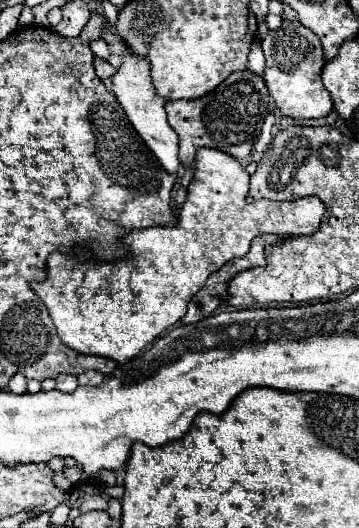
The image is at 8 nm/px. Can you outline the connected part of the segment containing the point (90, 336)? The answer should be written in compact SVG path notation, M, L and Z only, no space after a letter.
M199 148L195 156L195 174L187 188L187 200L179 212L177 226L131 230L121 238L121 244L127 248L127 254L121 260L97 260L87 244L73 246L71 252L51 252L47 258L47 278L43 282L33 282L31 288L45 302L61 342L75 352L107 356L119 364L125 364L135 358L153 338L177 324L185 316L189 300L201 290L205 280L225 262L245 256L255 236L313 234L319 230L325 214L325 204L317 196L303 196L291 202L273 202L261 198L251 204L247 202L247 196L247 170L225 152Z

